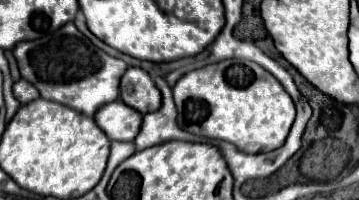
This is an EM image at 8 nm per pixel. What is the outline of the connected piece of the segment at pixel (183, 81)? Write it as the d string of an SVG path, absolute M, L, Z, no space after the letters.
M224 59L182 75L174 85L174 103L184 131L228 141L246 153L278 149L296 117L294 103L276 77L244 59Z

